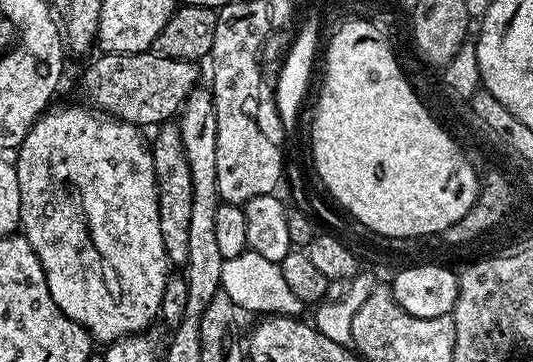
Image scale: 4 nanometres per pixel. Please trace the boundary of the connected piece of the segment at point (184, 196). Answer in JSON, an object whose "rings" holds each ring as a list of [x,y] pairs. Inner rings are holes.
{"rings":[[[169,121],[159,128],[156,136],[151,136],[150,150],[154,161],[154,177],[158,189],[158,225],[162,225],[162,245],[166,245],[169,264],[184,265],[188,262],[189,222],[193,208],[193,182],[190,165],[187,164],[186,149],[183,148],[180,128]]]}

